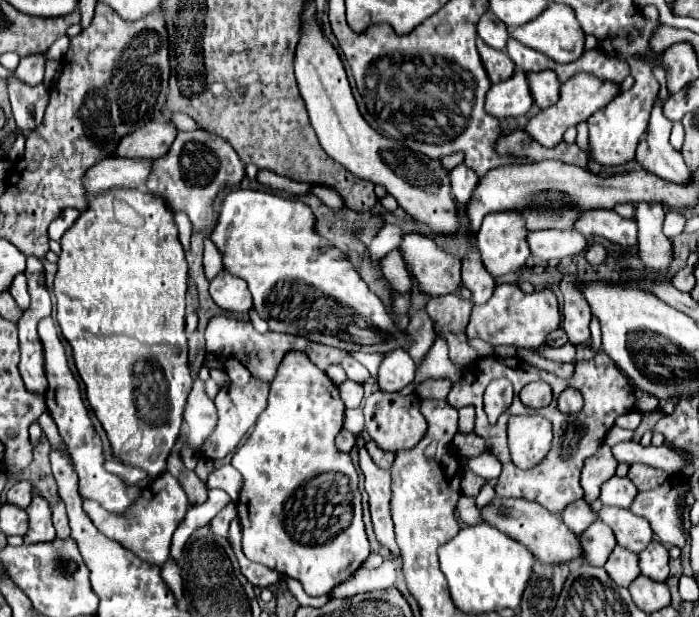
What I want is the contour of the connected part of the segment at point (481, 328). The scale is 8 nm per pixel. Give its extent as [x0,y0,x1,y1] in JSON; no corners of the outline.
[467,283,561,347]

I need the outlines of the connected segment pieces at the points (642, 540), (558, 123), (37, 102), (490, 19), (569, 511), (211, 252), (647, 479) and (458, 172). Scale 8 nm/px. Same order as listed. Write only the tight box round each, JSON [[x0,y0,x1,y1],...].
[[597,507,653,553],[525,75,619,147],[7,75,49,133],[477,11,509,51],[561,499,595,535],[203,237,223,281],[627,463,669,491],[449,165,479,205]]

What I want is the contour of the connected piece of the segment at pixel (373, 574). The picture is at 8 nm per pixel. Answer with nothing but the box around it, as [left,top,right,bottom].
[333,557,401,597]

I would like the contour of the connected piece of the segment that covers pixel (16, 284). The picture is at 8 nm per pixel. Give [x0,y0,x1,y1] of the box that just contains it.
[9,273,29,311]

